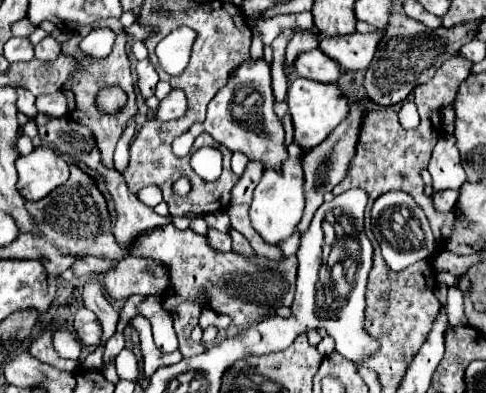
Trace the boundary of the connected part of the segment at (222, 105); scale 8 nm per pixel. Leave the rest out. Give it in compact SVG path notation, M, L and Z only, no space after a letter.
M249 60L241 64L227 82L225 88L217 92L217 96L209 104L209 112L201 124L194 124L190 131L176 138L173 151L178 157L186 156L194 139L200 132L209 132L219 144L227 146L231 152L245 154L251 162L259 160L265 170L281 170L281 164L289 158L285 146L285 130L277 114L273 112L273 90L271 90L271 72L265 60Z

